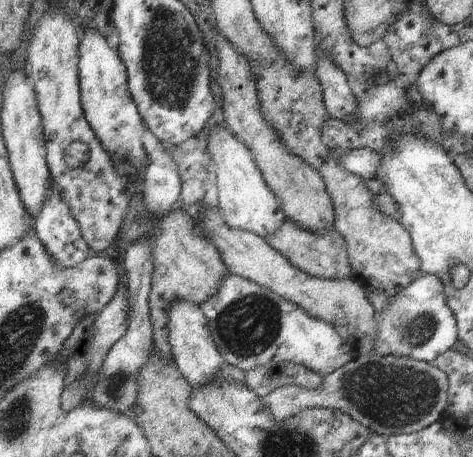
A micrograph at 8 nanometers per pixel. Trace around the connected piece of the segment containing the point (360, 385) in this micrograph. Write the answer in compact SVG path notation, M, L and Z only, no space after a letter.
M372 351L365 356L354 356L347 364L321 376L321 380L317 390L285 385L260 399L266 411L278 421L311 407L337 409L367 427L371 433L384 437L417 432L441 420L445 414L446 374L425 361L397 358L391 354L380 355Z

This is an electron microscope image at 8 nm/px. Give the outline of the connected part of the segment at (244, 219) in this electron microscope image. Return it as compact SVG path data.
M213 122L213 128L207 132L207 150L211 160L215 163L215 184L216 184L216 206L222 212L225 223L231 228L238 228L249 231L264 239L267 235L274 233L278 226L285 220L281 210L279 199L267 188L259 169L253 162L250 149L234 137L221 122Z

